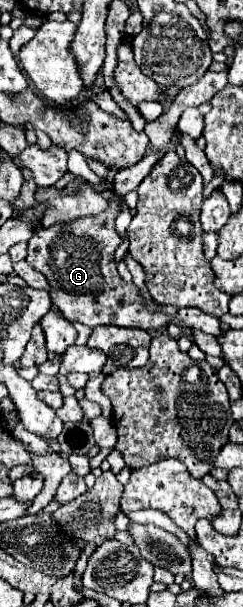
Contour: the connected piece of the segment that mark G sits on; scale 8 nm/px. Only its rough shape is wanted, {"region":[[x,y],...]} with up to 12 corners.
{"region":[[122,195],[38,227],[26,261],[70,323],[144,331],[150,311],[116,271]]}

